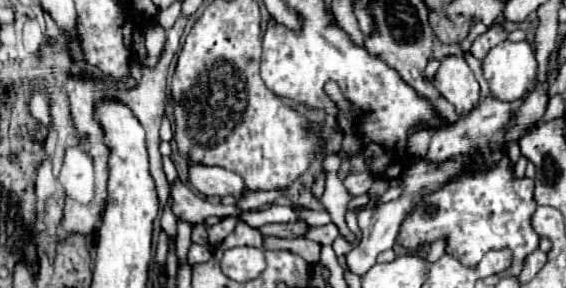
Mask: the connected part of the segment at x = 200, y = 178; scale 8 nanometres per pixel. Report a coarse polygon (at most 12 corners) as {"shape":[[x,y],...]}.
{"shape":[[190,165],[202,195],[240,197],[242,177],[222,167]]}

